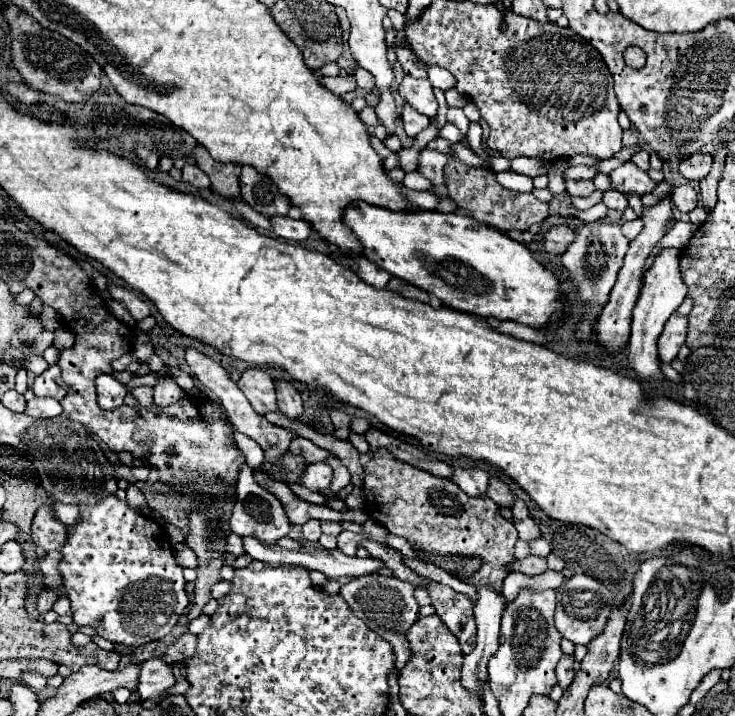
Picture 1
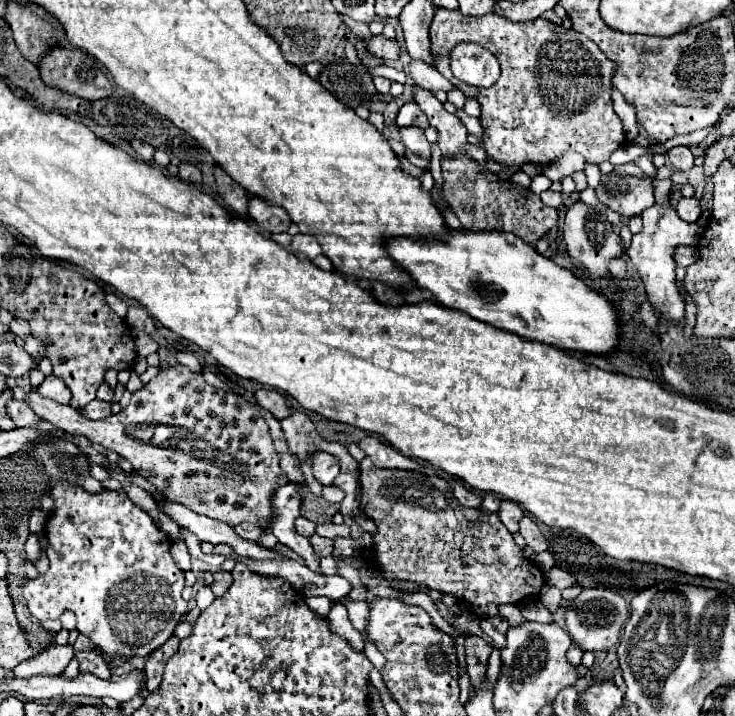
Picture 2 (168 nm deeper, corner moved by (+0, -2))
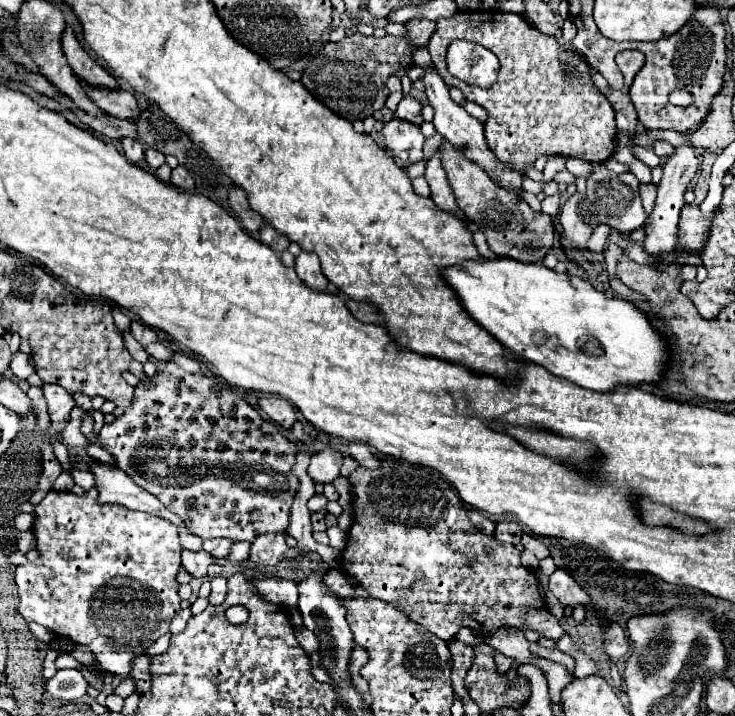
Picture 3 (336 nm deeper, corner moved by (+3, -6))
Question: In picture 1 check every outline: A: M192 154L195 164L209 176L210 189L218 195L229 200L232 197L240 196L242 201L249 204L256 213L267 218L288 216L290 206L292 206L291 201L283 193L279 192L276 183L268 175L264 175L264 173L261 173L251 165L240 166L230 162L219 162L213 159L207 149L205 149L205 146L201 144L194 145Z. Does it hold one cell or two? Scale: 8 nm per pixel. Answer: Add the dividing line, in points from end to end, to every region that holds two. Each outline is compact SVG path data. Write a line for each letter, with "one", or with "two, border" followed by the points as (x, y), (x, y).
A: two, border (240, 166), (238, 170), (240, 195)

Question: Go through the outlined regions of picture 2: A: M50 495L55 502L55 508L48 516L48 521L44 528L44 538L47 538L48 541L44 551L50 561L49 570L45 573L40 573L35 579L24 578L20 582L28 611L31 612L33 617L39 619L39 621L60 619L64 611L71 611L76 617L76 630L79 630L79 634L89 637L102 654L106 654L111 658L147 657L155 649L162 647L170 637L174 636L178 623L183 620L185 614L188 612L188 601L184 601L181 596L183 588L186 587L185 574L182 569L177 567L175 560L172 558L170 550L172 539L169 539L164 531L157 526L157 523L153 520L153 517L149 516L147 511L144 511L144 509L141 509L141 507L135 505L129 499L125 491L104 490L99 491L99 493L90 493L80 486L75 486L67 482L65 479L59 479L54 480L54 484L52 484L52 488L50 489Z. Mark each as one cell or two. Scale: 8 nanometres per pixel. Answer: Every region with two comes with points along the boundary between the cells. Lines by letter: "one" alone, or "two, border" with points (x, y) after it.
A: one

